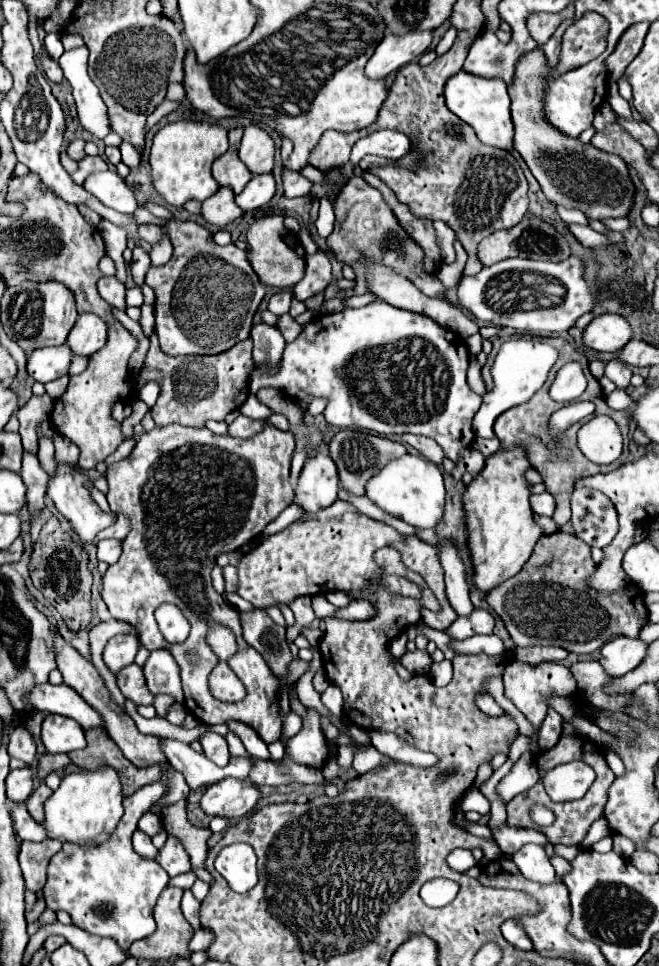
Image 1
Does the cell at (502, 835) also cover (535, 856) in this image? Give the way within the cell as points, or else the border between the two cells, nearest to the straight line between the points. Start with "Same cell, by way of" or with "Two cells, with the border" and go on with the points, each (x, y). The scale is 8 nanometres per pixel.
Two cells, with the border (512, 857), (523, 846), (525, 846), (525, 844), (535, 843), (539, 846), (545, 847)

